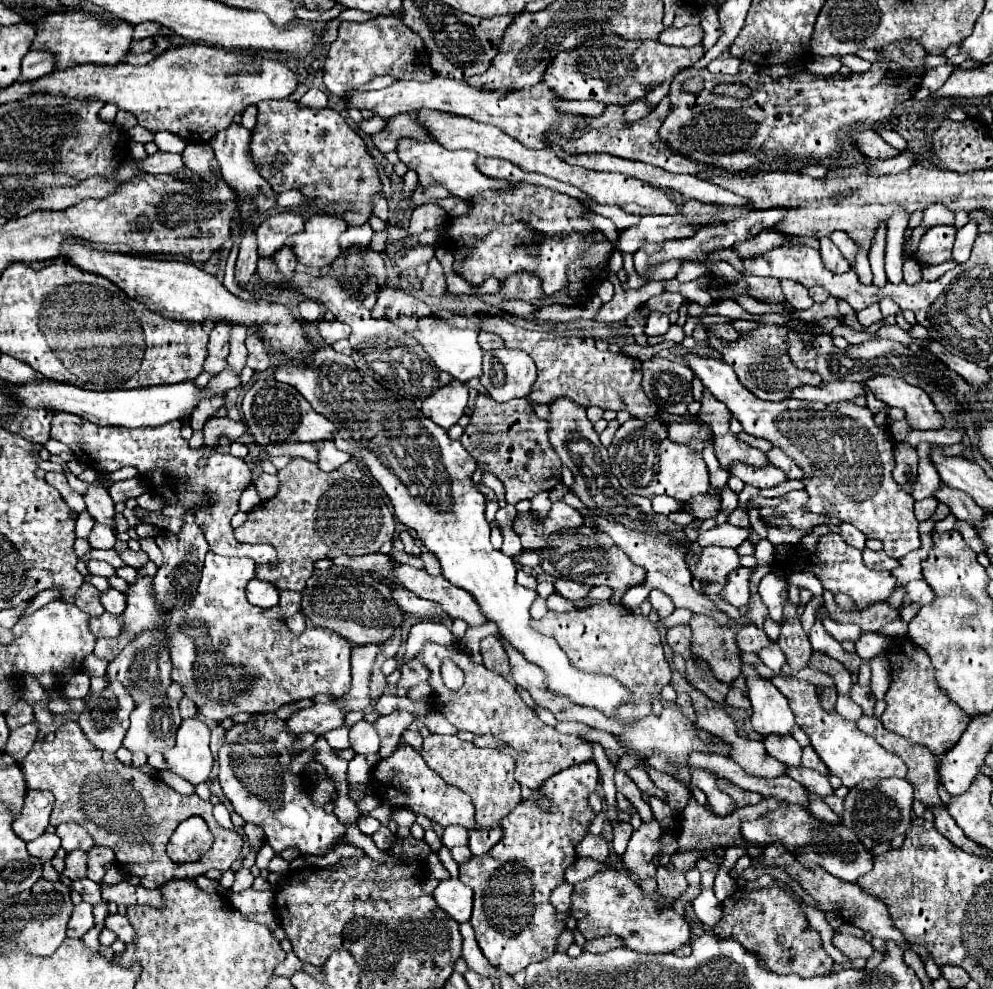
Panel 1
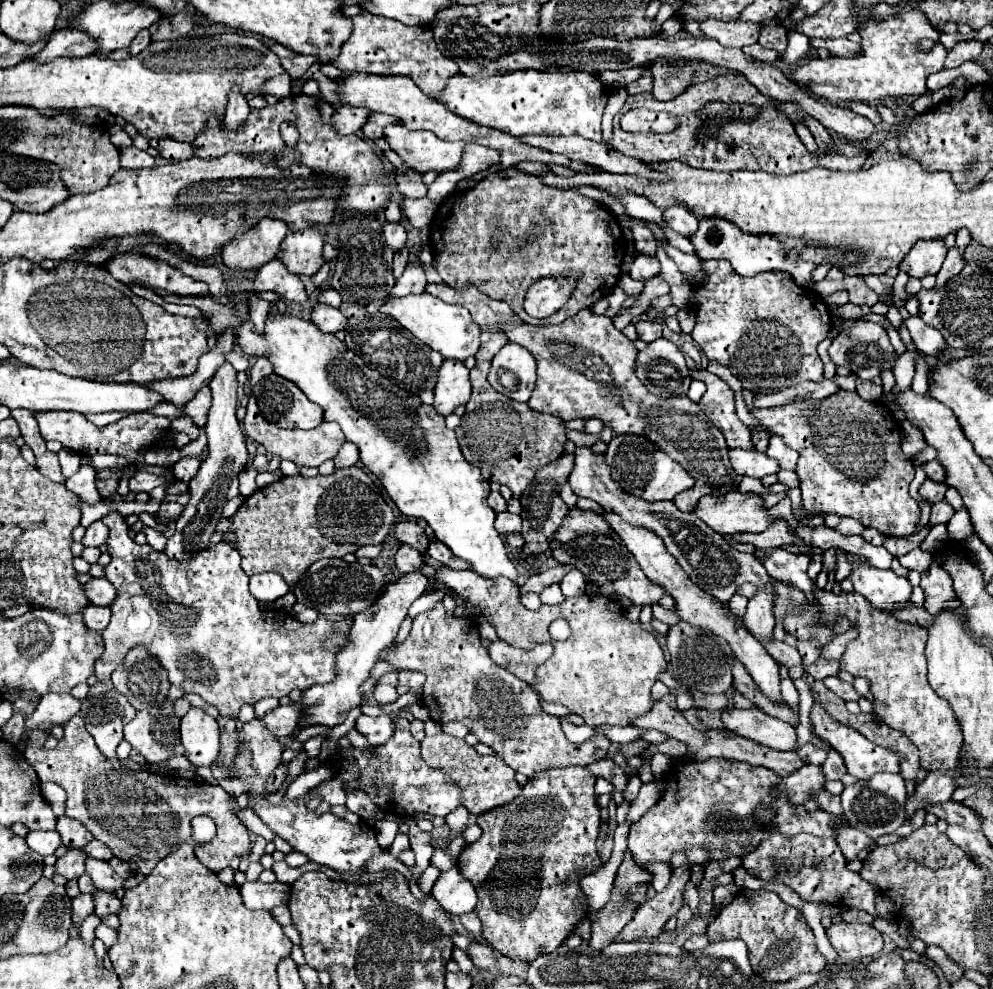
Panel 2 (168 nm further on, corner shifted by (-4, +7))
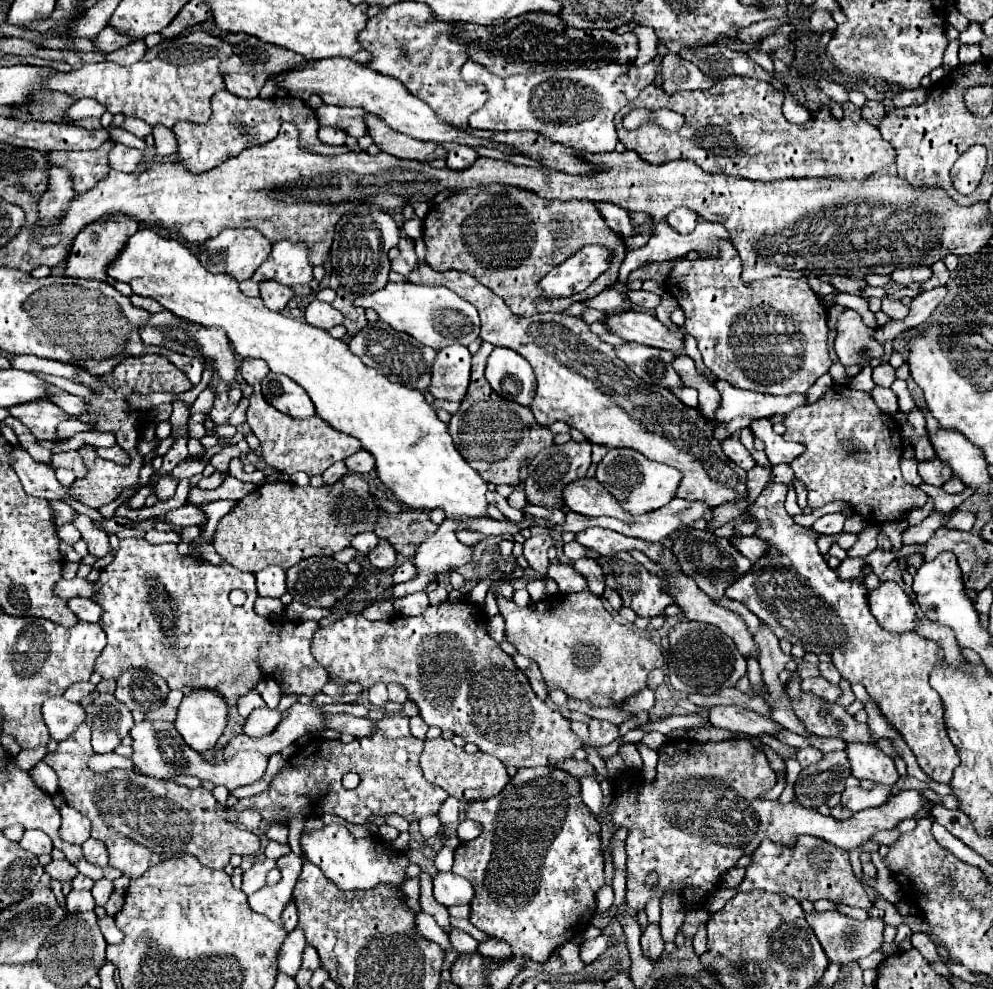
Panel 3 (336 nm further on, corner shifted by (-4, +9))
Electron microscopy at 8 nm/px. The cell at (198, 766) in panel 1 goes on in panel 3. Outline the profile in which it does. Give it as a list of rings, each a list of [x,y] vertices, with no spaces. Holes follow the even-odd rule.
[[[194,691],[184,695],[174,721],[182,739],[198,753],[210,751],[228,721],[228,705],[214,691]]]

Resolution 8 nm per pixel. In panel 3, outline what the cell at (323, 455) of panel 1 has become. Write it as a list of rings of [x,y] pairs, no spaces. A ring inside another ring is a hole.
[[[358,449],[352,457],[346,457],[344,463],[352,473],[370,473],[374,469],[374,457],[364,449]]]

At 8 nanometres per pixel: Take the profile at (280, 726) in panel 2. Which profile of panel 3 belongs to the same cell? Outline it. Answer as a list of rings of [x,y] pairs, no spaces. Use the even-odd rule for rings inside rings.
[[[268,707],[256,709],[246,719],[244,733],[250,735],[250,737],[268,735],[268,733],[272,733],[280,725],[280,719],[282,719],[282,713],[278,709],[268,709]]]

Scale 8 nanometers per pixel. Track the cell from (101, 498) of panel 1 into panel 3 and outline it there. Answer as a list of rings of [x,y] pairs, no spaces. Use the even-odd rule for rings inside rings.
[[[120,539],[112,563],[100,571],[96,583],[98,595],[94,601],[104,611],[100,627],[108,637],[108,645],[96,659],[94,671],[102,679],[118,679],[128,667],[150,669],[164,677],[170,689],[180,689],[184,695],[198,689],[216,691],[224,697],[228,707],[234,707],[238,697],[254,691],[260,681],[272,677],[282,679],[282,695],[318,695],[328,683],[328,671],[324,671],[310,653],[310,639],[320,627],[318,621],[274,621],[260,617],[252,605],[254,587],[252,573],[244,573],[224,559],[216,565],[194,555],[180,555],[174,543],[152,545],[146,539]],[[232,589],[242,589],[246,593],[246,603],[242,607],[230,603],[228,595]]]

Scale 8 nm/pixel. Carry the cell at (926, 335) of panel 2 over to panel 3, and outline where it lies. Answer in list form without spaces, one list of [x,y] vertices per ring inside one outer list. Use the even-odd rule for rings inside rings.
[[[884,297],[882,299],[882,311],[890,317],[890,319],[894,319],[894,321],[900,321],[900,319],[904,319],[906,315],[908,315],[908,307],[906,305],[902,305],[900,301],[890,301],[888,297]]]

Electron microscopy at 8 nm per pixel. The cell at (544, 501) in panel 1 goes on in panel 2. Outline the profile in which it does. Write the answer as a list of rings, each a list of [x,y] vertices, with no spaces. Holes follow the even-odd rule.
[[[564,459],[552,461],[548,465],[542,465],[536,469],[536,477],[534,481],[526,487],[526,491],[520,497],[522,503],[522,537],[524,537],[524,553],[526,555],[540,555],[550,547],[550,541],[554,537],[554,533],[558,531],[558,527],[562,525],[564,515],[568,513],[568,505],[560,499],[560,487],[568,481],[570,475],[570,465]]]

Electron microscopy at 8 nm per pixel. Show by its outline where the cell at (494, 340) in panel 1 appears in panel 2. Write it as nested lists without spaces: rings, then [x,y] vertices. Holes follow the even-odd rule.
[[[496,331],[496,333],[482,333],[482,345],[476,353],[476,367],[470,371],[470,381],[472,381],[472,397],[466,403],[466,413],[462,415],[460,425],[454,429],[456,431],[456,439],[460,443],[462,455],[464,459],[478,467],[482,477],[486,481],[498,483],[498,485],[506,485],[510,487],[514,497],[520,497],[522,491],[528,487],[528,483],[532,481],[532,475],[536,471],[536,467],[542,467],[544,463],[550,463],[554,459],[558,459],[564,453],[564,443],[566,443],[566,429],[564,423],[552,415],[544,415],[544,413],[536,413],[528,407],[528,403],[518,403],[512,401],[504,395],[500,395],[498,391],[492,389],[492,385],[486,381],[490,363],[494,359],[494,355],[508,343],[508,339],[504,337],[504,333]]]

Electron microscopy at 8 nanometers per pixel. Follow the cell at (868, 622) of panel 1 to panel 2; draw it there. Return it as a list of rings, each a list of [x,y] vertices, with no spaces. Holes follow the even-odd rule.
[[[908,605],[908,607],[902,607],[900,611],[894,611],[892,613],[896,619],[902,619],[904,623],[910,623],[910,625],[920,625],[920,627],[930,627],[934,623],[934,617],[924,611],[924,607],[916,607],[916,605]]]

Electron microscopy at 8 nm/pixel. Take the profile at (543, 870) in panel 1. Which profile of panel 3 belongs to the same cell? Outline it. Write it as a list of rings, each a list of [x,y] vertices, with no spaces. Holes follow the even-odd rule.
[[[556,767],[518,769],[518,773],[510,779],[510,783],[504,787],[504,791],[500,791],[496,797],[492,797],[488,801],[470,803],[468,809],[466,809],[466,819],[482,823],[482,833],[474,841],[458,845],[452,871],[456,875],[468,879],[474,885],[476,895],[470,901],[470,923],[476,929],[484,931],[486,935],[506,941],[512,947],[512,955],[526,957],[526,959],[532,959],[532,961],[538,961],[538,963],[544,963],[552,955],[552,951],[558,949],[560,945],[568,943],[570,939],[576,939],[578,935],[582,935],[582,931],[590,925],[590,919],[596,913],[596,897],[594,895],[604,885],[604,857],[602,857],[602,849],[600,849],[600,823],[596,821],[594,815],[590,815],[588,807],[580,799],[580,781],[576,777],[572,777],[570,773],[564,773],[562,769],[556,769]]]

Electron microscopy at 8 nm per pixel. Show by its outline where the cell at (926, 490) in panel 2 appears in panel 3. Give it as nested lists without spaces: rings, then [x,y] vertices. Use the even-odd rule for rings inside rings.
[[[934,459],[934,461],[918,463],[918,475],[922,477],[924,483],[928,483],[932,487],[942,487],[952,477],[952,471],[948,469],[948,465]]]

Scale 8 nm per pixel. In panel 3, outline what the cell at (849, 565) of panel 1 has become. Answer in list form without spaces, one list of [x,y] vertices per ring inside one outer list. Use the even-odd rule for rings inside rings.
[[[880,581],[876,589],[868,591],[868,605],[878,623],[888,631],[904,633],[916,625],[914,603],[896,581]]]

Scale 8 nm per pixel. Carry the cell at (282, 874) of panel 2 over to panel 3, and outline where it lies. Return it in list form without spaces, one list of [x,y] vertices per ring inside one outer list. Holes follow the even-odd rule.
[[[274,859],[256,861],[254,867],[248,869],[248,871],[244,871],[244,875],[242,875],[242,891],[244,891],[246,895],[256,893],[260,887],[266,885],[266,873],[268,873],[270,869],[274,869],[274,867],[276,867],[276,861],[274,861]]]

